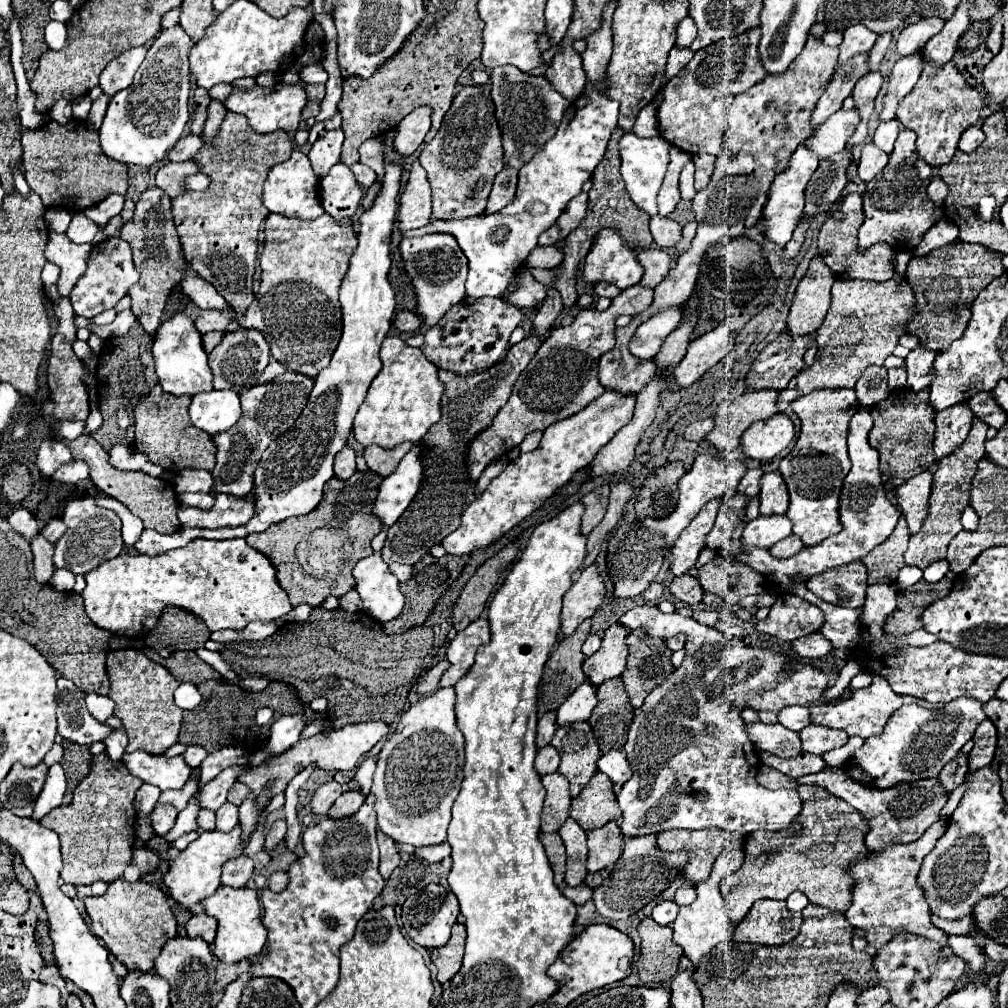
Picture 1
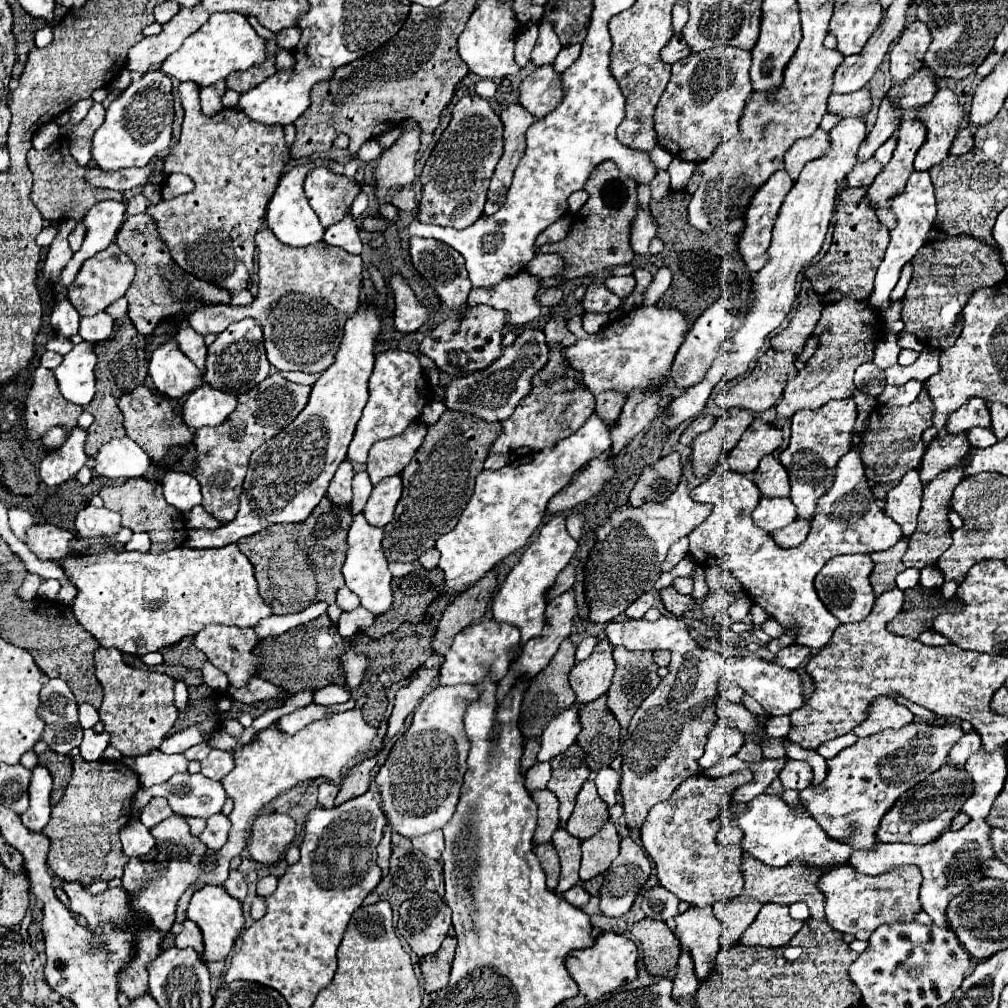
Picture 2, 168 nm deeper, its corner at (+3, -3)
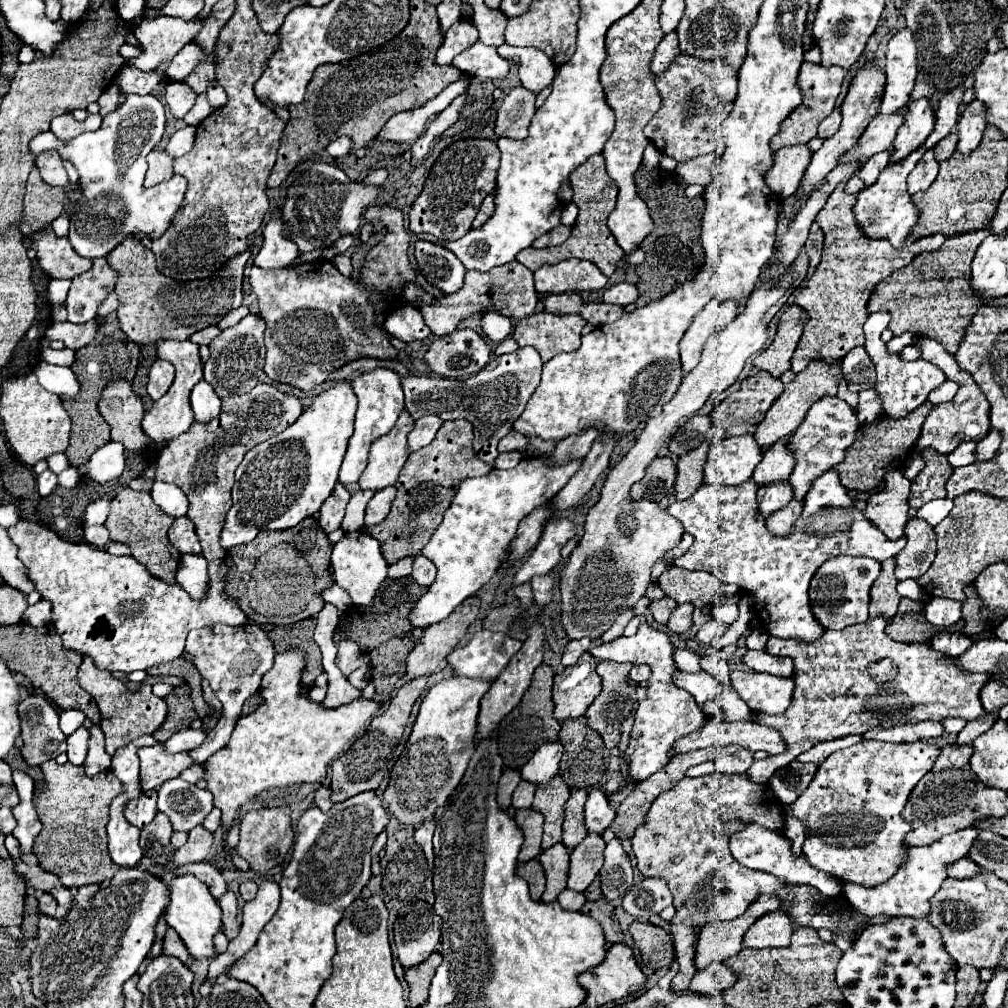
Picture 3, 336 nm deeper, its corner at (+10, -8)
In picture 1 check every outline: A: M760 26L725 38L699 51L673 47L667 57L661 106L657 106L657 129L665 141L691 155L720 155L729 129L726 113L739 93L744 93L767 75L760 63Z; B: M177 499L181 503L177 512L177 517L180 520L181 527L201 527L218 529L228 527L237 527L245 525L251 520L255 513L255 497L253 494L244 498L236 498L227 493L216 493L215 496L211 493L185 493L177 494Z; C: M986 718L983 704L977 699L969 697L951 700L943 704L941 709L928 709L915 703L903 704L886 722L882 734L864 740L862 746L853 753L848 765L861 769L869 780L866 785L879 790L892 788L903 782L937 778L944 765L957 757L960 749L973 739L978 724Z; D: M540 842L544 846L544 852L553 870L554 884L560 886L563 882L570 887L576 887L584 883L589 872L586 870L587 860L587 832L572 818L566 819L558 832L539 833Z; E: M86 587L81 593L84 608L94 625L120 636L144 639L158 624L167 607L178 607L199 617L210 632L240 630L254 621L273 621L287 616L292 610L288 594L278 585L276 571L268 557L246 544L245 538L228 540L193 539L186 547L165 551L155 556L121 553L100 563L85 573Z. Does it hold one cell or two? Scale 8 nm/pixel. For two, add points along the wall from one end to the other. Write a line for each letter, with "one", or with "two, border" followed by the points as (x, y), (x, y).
A: two, border (693, 52), (686, 64), (665, 82)
B: two, border (215, 496), (214, 503), (206, 510), (195, 506), (181, 505)
C: one
D: two, border (557, 832), (564, 845), (566, 855), (564, 881)
E: one

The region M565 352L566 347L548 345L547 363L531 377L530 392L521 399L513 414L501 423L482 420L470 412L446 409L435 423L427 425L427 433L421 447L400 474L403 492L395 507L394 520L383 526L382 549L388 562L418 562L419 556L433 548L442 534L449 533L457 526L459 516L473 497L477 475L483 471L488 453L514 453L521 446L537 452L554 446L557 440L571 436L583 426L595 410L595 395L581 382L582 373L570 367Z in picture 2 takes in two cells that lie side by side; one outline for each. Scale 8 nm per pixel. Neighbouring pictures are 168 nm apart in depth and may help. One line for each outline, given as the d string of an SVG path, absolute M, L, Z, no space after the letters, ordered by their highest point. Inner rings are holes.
M548 345L547 363L531 377L530 392L521 399L513 414L501 421L501 431L490 444L489 454L514 453L521 446L534 452L554 446L557 440L574 434L593 414L595 395L581 382L582 373L570 367L565 352L566 347Z
M450 409L443 411L435 423L427 425L421 447L400 474L403 492L395 507L394 520L383 526L382 549L388 562L418 562L419 556L433 548L442 534L449 533L457 526L459 516L473 497L477 475L484 469L490 444L493 444L501 428L500 422L485 421L473 413Z

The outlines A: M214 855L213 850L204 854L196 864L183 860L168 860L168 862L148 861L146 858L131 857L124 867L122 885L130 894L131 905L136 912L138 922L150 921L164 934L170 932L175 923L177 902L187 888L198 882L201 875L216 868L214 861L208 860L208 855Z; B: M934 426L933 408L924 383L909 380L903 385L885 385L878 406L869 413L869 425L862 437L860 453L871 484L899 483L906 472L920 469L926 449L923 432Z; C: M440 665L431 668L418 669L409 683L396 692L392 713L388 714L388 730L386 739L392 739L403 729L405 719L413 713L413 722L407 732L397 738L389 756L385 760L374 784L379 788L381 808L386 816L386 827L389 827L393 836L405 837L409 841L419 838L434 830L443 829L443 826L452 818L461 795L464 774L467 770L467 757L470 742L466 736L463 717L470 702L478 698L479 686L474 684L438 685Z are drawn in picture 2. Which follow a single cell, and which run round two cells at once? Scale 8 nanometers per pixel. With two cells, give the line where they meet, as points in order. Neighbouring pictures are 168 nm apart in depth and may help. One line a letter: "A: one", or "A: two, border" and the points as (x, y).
A: one
B: two, border (923, 386), (914, 400), (907, 405), (878, 403)
C: two, border (437, 684), (419, 701), (413, 713)

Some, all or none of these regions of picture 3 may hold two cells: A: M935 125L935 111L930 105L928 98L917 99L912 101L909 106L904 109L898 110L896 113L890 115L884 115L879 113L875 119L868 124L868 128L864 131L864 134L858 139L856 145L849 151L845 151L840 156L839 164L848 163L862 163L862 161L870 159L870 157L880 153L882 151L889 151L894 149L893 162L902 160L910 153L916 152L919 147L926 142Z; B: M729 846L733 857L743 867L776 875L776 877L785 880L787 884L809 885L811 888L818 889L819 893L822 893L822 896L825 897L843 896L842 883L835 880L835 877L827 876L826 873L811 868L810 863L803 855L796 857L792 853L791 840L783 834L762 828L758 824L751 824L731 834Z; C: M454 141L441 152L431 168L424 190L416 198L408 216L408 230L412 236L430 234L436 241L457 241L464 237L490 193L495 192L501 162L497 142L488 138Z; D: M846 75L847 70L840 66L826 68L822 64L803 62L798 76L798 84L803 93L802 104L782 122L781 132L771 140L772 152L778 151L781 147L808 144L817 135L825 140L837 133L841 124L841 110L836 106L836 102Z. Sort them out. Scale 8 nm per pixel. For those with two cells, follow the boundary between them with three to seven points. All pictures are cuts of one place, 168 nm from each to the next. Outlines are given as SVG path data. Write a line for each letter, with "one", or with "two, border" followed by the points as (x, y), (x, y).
A: two, border (905, 111), (904, 117), (895, 132), (892, 143), (893, 147)
B: one
C: one
D: two, border (836, 106), (817, 126), (817, 134)

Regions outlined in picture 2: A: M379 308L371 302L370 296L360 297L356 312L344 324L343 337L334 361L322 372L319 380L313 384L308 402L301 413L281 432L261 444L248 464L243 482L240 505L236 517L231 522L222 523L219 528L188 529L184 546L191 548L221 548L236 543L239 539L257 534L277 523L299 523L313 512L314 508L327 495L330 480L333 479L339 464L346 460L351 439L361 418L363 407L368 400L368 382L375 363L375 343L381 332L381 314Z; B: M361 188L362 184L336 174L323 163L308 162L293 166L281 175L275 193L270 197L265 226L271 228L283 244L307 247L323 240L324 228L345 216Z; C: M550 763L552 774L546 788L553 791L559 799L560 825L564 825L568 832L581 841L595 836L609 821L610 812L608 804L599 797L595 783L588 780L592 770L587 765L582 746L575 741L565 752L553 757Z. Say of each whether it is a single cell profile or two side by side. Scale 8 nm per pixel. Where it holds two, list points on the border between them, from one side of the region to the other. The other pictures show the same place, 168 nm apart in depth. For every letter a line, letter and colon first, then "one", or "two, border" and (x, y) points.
A: one
B: two, border (317, 163), (304, 179), (303, 190), (310, 208), (324, 227)
C: two, border (587, 779), (576, 793), (573, 809), (564, 825)

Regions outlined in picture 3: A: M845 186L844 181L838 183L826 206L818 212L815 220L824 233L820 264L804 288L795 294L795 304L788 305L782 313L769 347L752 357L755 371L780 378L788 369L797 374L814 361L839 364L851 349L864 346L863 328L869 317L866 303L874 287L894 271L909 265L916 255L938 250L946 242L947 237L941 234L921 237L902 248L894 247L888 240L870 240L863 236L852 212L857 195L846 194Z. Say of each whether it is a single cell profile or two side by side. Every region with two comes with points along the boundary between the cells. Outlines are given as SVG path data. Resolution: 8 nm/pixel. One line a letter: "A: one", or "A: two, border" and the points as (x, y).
A: two, border (795, 304), (805, 312), (806, 319), (790, 359), (791, 368)

